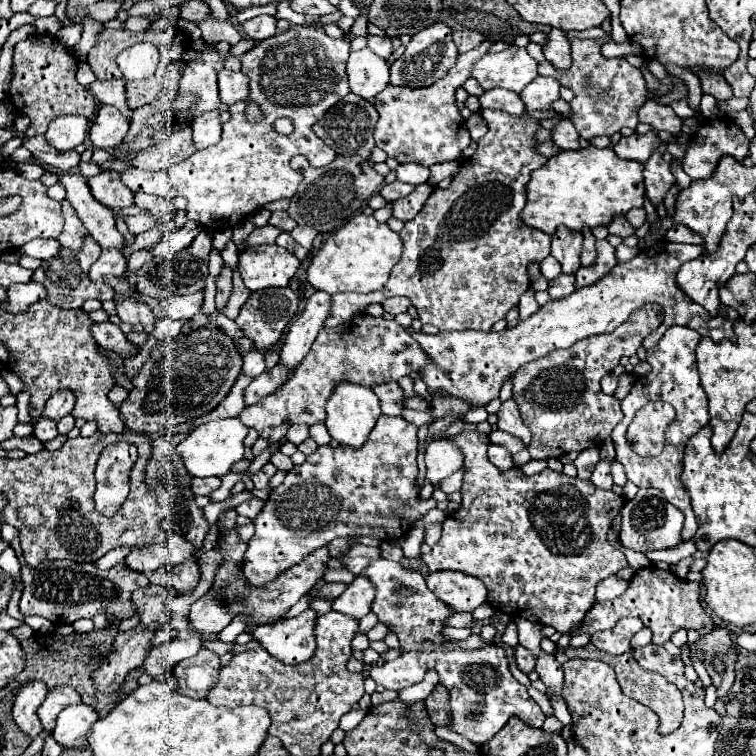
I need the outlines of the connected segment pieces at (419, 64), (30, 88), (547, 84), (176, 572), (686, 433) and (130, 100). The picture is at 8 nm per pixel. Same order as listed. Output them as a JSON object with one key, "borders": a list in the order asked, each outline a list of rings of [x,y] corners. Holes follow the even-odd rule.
{"borders":[[[[433,23],[421,31],[417,31],[403,57],[399,57],[393,65],[391,65],[391,85],[403,85],[403,87],[429,87],[431,83],[435,83],[437,79],[445,77],[447,71],[455,65],[457,61],[457,47],[451,39],[451,29],[445,27],[445,23]]],[[[33,35],[19,41],[13,49],[13,77],[9,85],[11,103],[17,111],[31,119],[25,137],[43,135],[49,121],[59,115],[83,115],[87,119],[95,113],[95,97],[87,87],[79,85],[75,79],[77,59],[73,53],[53,35]]],[[[535,77],[529,87],[521,91],[521,99],[527,105],[525,115],[533,111],[547,111],[551,109],[551,103],[559,99],[559,83],[553,77]]],[[[188,559],[185,562],[174,566],[171,569],[173,573],[173,587],[178,591],[180,595],[184,595],[192,592],[198,585],[200,580],[200,571],[198,564]]],[[[673,325],[665,331],[665,335],[659,339],[659,343],[647,351],[645,361],[651,365],[651,371],[647,375],[639,377],[633,383],[631,393],[621,401],[621,409],[623,409],[625,417],[611,433],[611,439],[615,445],[615,461],[619,461],[623,465],[627,479],[631,483],[635,483],[639,489],[643,489],[643,487],[661,489],[665,499],[671,505],[675,505],[679,511],[683,511],[685,523],[683,523],[683,531],[681,531],[681,541],[693,539],[693,535],[697,531],[697,519],[695,519],[691,503],[689,503],[689,493],[685,491],[685,487],[681,483],[681,459],[683,459],[685,443],[699,429],[703,429],[711,419],[709,417],[709,405],[707,405],[707,393],[701,387],[699,373],[697,373],[697,361],[695,361],[695,347],[697,347],[699,339],[701,339],[701,335],[697,335],[697,331],[689,331],[689,327]],[[649,401],[669,401],[673,405],[673,409],[677,409],[675,421],[665,431],[665,449],[657,457],[637,455],[625,439],[625,431],[627,431],[635,411],[641,409],[643,405],[647,405]]],[[[127,81],[125,97],[129,109],[139,109],[155,99],[155,85],[149,81]]]]}

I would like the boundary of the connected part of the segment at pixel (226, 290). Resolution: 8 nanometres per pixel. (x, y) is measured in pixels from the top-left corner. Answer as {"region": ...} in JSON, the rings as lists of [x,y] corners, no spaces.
{"region":[[[223,265],[219,277],[215,279],[215,285],[217,285],[217,297],[215,297],[215,303],[217,303],[217,311],[223,311],[223,307],[227,305],[229,301],[229,295],[231,295],[231,269]]]}

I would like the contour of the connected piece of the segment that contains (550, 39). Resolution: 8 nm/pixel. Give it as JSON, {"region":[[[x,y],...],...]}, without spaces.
{"region":[[[551,29],[547,35],[547,41],[543,45],[543,53],[547,57],[549,63],[553,63],[555,67],[569,67],[571,63],[571,55],[569,55],[571,47],[569,47],[569,39],[567,33],[561,29]]]}

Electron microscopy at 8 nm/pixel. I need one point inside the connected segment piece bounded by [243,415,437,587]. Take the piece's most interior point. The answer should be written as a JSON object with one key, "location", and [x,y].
{"location":[339,491]}

